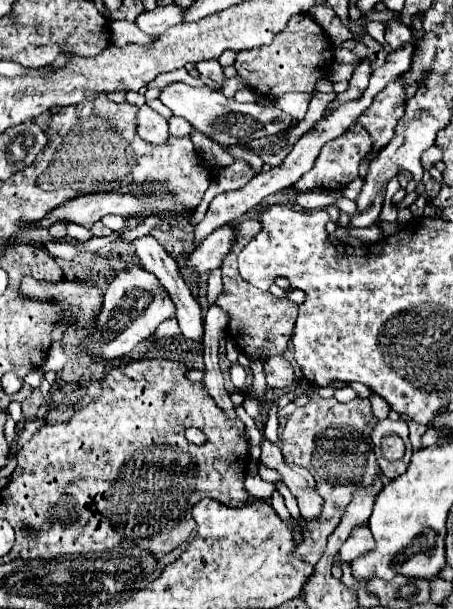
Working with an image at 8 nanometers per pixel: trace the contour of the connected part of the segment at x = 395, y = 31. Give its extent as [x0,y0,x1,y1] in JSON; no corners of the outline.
[385,19,413,49]

